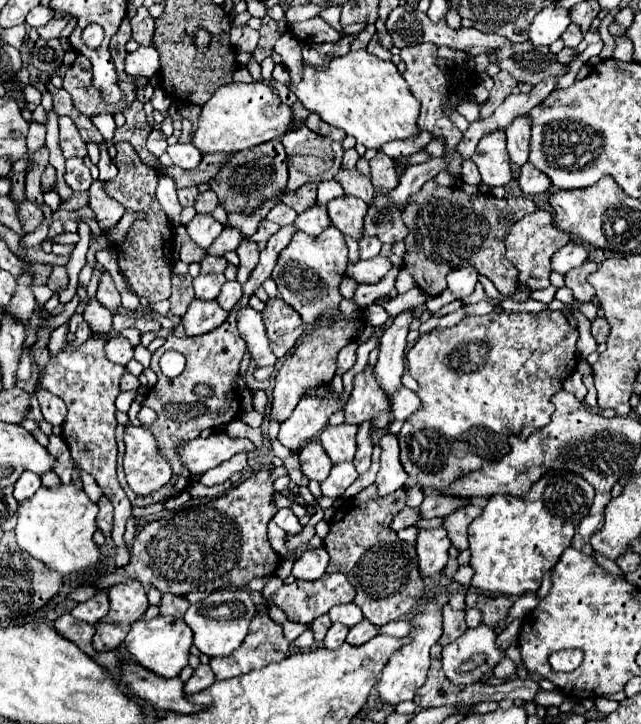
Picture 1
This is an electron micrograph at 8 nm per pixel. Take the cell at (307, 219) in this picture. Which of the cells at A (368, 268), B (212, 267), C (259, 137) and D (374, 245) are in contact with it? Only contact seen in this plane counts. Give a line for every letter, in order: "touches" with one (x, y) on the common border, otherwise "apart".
A: apart
B: apart
C: apart
D: apart

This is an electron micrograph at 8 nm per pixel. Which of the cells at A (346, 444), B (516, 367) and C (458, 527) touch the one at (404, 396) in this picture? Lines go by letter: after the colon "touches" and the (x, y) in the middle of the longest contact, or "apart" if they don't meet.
A: apart
B: touches (417, 409)
C: apart

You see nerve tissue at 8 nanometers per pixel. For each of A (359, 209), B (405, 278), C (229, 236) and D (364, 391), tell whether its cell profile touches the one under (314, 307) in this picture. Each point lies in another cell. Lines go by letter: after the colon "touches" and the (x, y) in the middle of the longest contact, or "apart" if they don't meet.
A: touches (338, 229)
B: apart
C: apart
D: apart

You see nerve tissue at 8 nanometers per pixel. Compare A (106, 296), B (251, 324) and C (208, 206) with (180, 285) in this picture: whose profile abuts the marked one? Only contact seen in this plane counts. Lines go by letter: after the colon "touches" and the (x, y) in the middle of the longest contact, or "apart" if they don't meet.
A: apart
B: apart
C: apart

